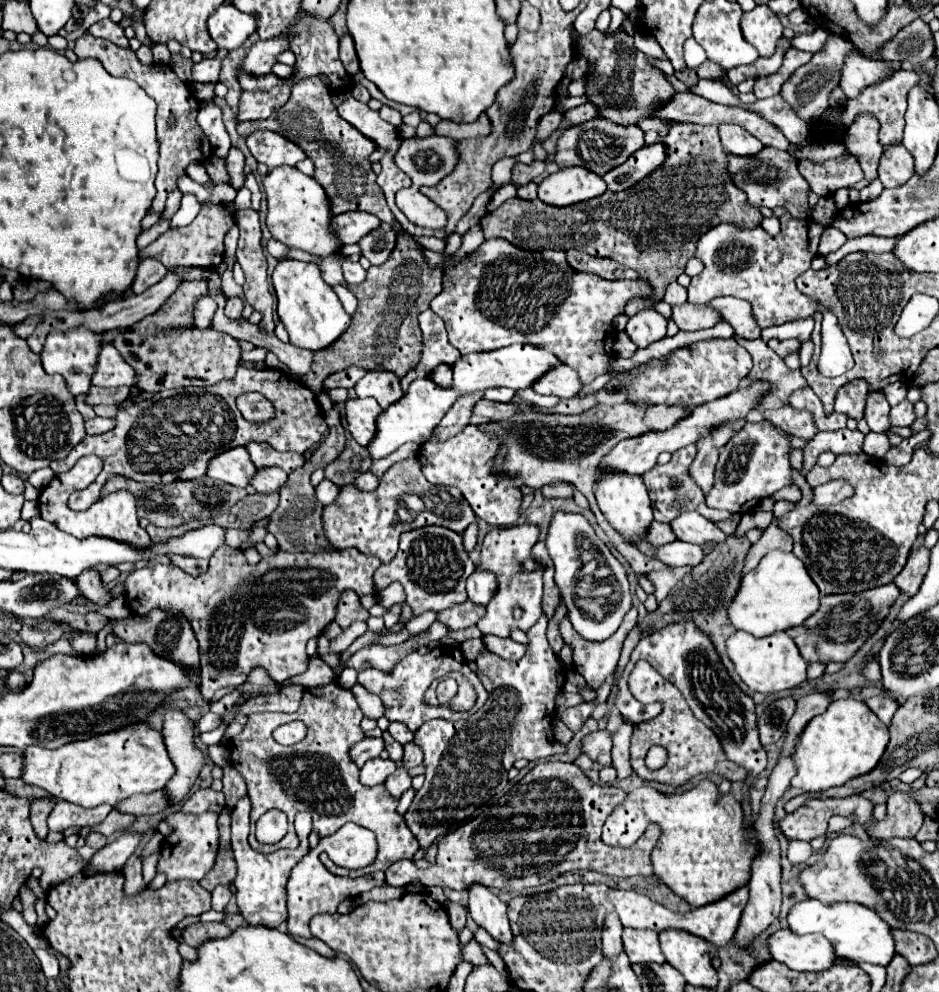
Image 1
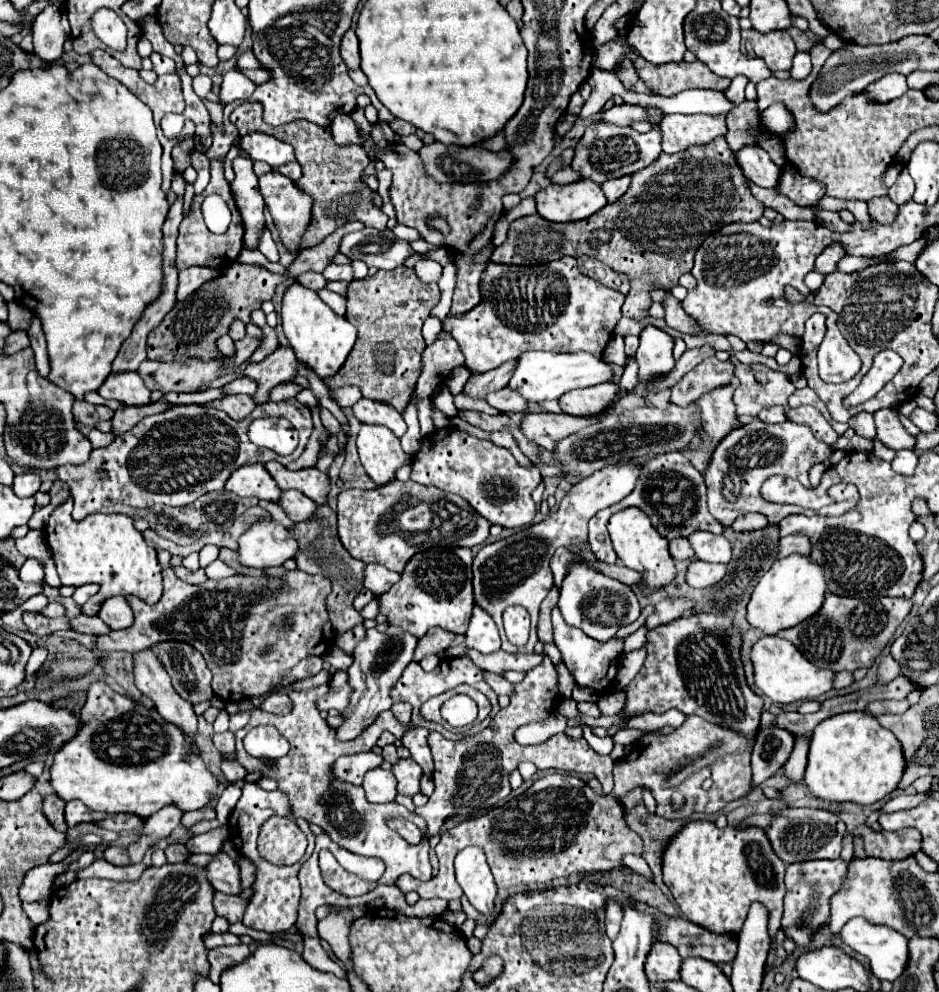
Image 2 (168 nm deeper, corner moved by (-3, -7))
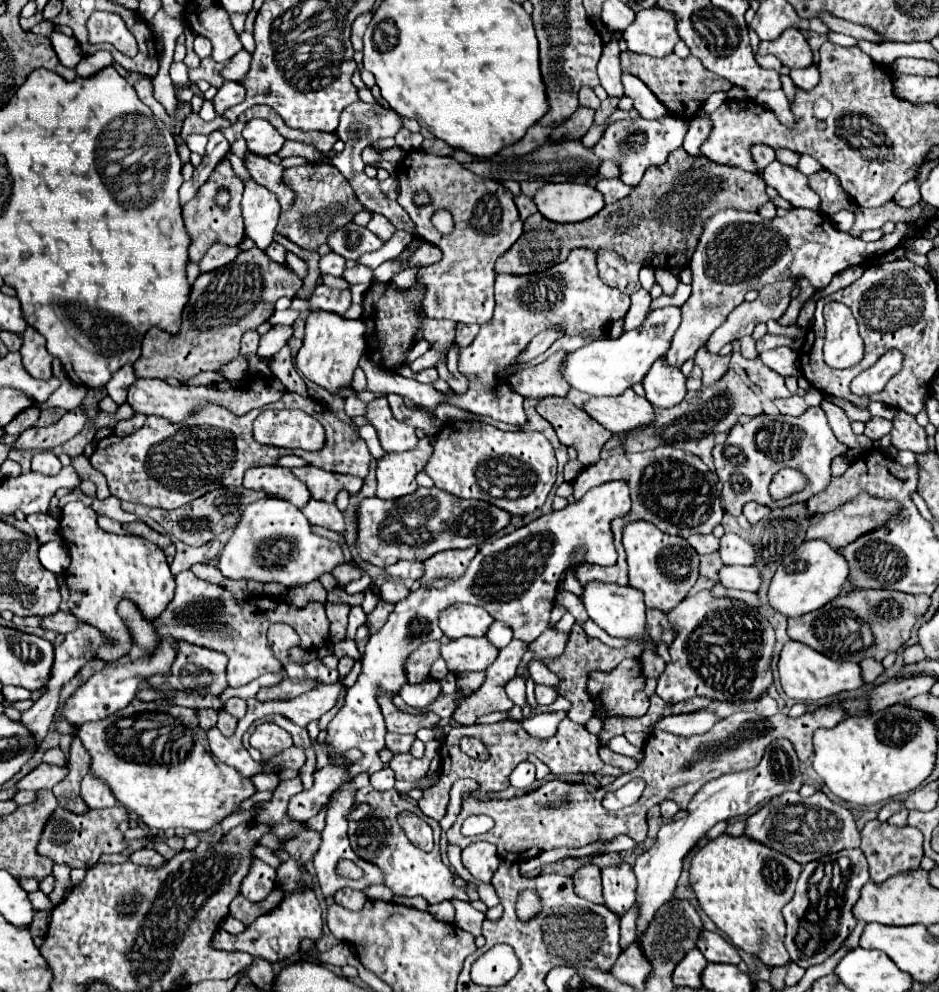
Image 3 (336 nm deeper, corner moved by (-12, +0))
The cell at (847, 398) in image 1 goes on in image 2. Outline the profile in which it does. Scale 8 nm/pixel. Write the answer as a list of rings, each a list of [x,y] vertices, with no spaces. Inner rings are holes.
[[[859,413],[859,415],[851,417],[849,427],[851,427],[857,435],[861,435],[861,437],[865,437],[865,439],[875,439],[875,437],[877,437],[875,421],[873,421],[873,415],[871,415],[871,413]]]

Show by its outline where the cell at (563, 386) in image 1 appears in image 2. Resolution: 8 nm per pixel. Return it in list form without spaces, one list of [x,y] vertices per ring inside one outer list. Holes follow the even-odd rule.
[[[601,383],[597,387],[569,391],[559,399],[563,413],[575,417],[595,417],[609,411],[617,401],[619,389],[615,383]]]

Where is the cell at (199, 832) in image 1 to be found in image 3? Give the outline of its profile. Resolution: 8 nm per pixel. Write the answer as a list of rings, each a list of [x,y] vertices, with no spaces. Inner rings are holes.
[[[256,858],[250,862],[250,870],[240,884],[240,892],[248,900],[262,900],[272,890],[274,876],[276,876],[276,870],[266,862],[262,862],[260,858]]]

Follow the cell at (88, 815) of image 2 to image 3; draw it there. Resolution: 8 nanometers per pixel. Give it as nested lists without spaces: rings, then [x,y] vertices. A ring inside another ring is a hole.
[[[86,774],[86,776],[84,776],[80,796],[82,796],[82,800],[86,802],[86,806],[88,806],[90,810],[116,806],[116,798],[112,796],[112,792],[108,792],[106,784],[100,784],[100,780],[96,780],[92,774]]]

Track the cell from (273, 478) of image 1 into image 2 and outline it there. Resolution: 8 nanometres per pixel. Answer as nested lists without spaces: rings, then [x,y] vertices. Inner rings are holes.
[[[283,491],[283,499],[279,501],[279,505],[285,509],[287,517],[293,521],[293,523],[303,523],[303,521],[309,521],[313,519],[315,511],[317,511],[317,505],[307,499],[301,491]]]

